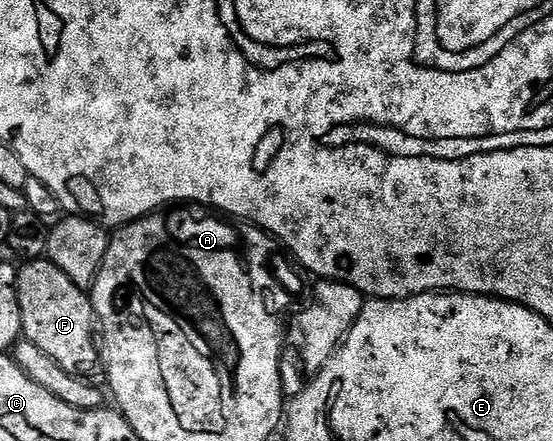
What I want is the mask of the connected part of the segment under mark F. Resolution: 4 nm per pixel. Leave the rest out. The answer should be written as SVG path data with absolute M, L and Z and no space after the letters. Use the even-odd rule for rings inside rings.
M30 260L19 269L18 272L18 291L20 292L20 316L22 317L22 333L25 341L36 344L64 372L77 374L79 376L90 376L94 369L100 366L100 346L94 343L94 326L96 330L96 315L94 303L91 295L87 291L81 290L72 280L68 280L66 271L61 266L52 264L49 260Z

